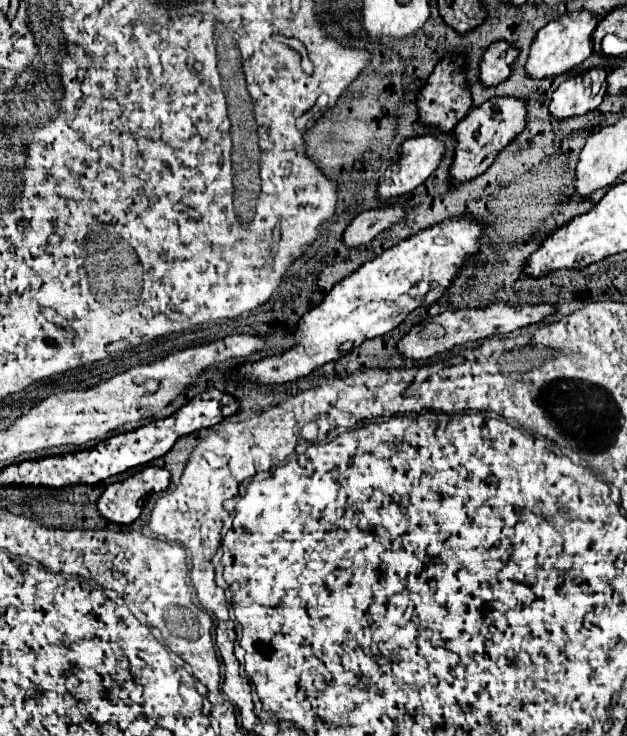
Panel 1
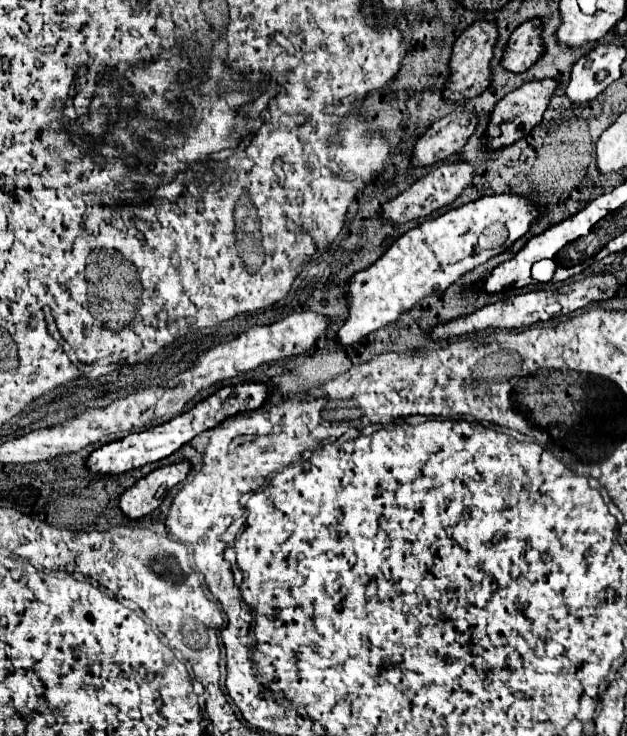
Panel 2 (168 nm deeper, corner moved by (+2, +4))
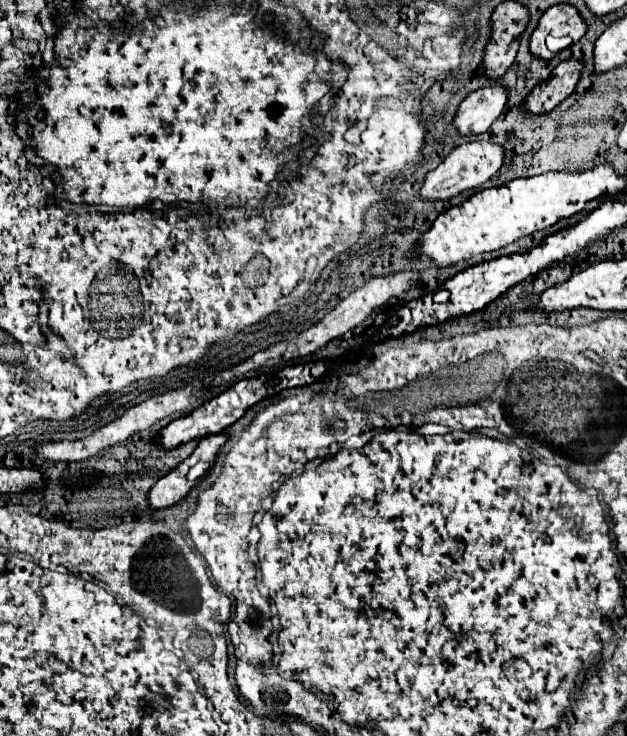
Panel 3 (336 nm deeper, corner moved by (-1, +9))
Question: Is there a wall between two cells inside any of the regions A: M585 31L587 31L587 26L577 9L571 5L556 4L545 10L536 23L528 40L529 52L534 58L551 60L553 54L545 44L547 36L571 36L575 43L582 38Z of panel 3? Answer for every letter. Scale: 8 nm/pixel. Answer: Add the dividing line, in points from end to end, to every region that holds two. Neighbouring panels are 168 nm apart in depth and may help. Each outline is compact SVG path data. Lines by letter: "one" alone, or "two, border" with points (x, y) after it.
A: one

